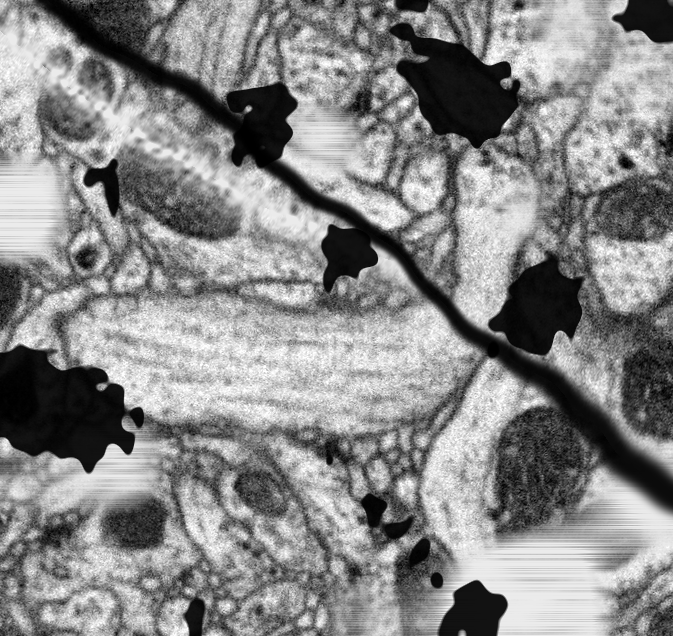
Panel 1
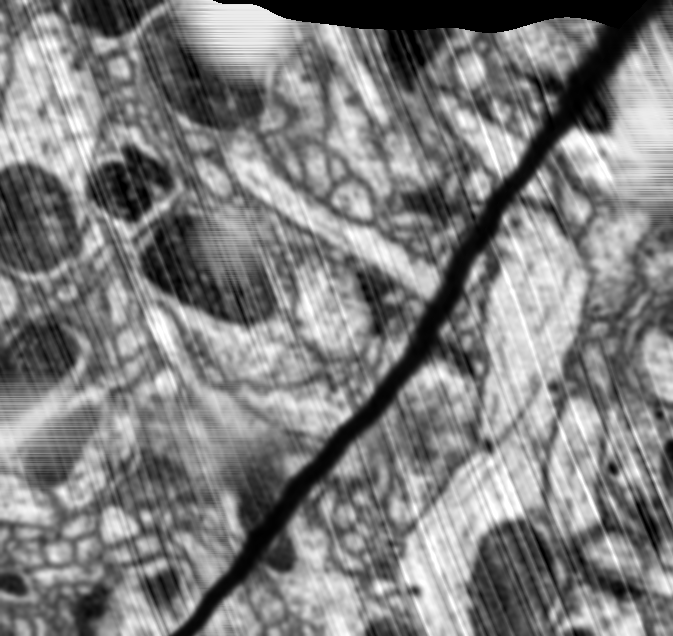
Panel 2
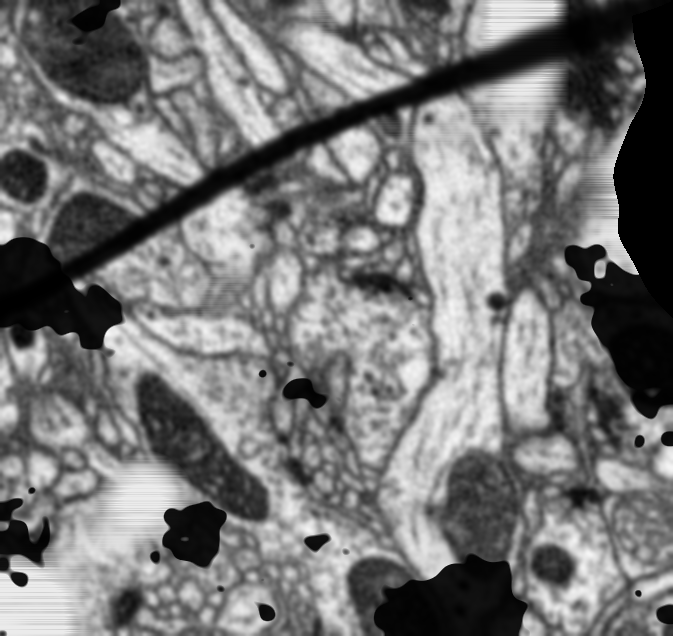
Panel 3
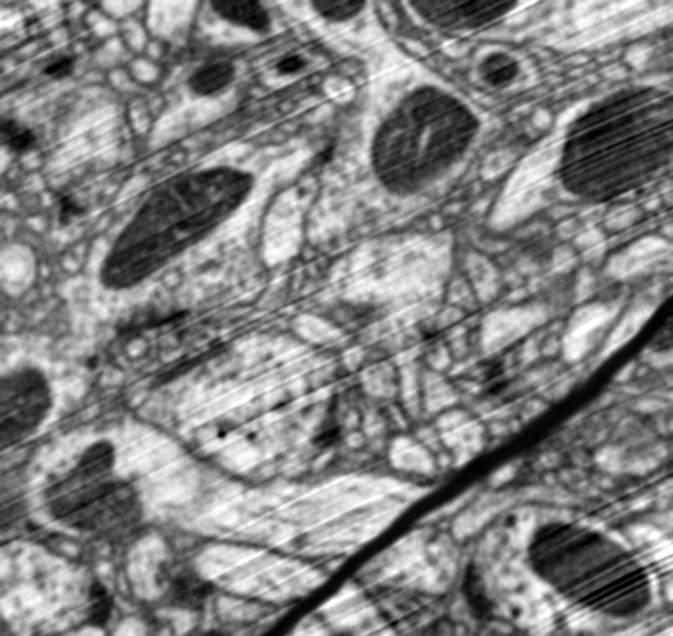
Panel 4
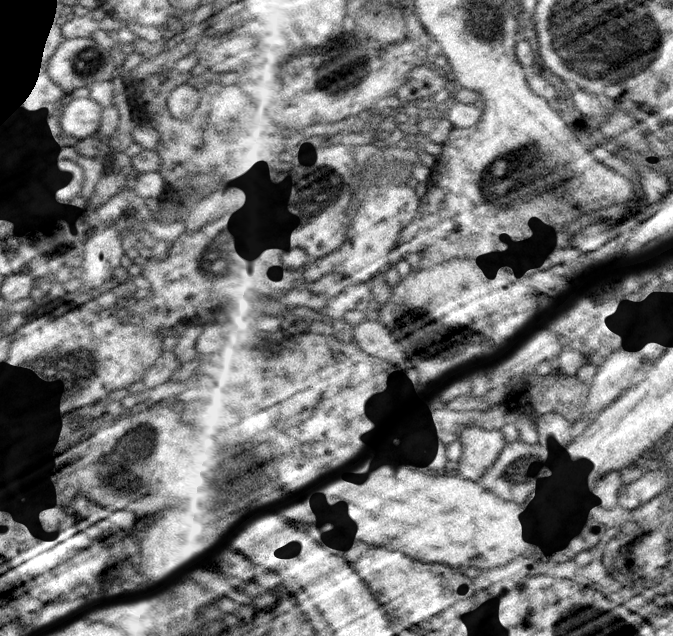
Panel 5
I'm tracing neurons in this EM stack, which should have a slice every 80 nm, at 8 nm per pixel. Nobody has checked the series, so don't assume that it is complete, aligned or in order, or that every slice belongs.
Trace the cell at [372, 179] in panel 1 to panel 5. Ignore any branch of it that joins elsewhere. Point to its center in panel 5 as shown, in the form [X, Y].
[479, 446]

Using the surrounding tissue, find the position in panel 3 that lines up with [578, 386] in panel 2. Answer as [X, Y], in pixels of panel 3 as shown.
[522, 296]

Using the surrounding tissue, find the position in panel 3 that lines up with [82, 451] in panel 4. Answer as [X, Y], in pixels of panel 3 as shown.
[425, 527]

